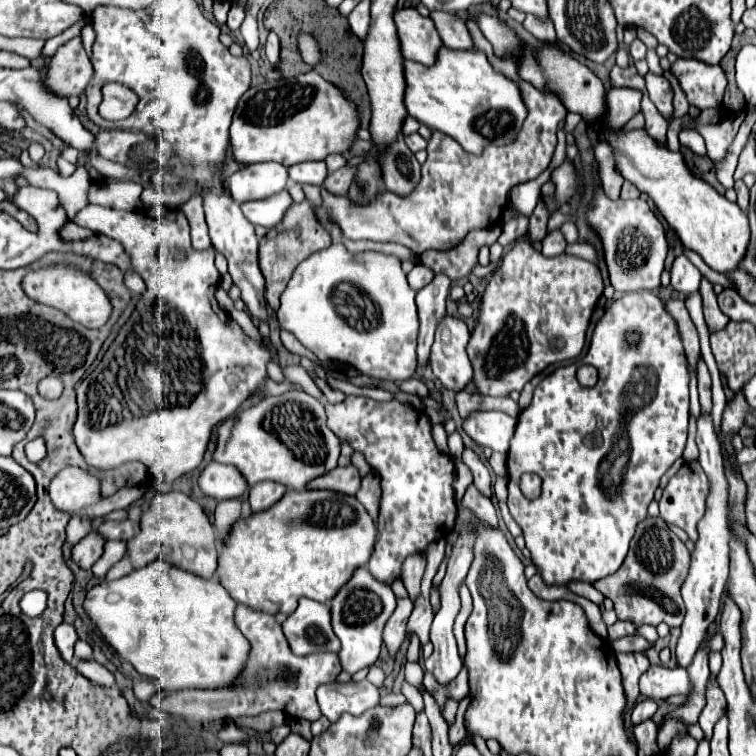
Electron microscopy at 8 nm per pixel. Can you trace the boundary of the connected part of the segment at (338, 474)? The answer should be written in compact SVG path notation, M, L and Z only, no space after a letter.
M354 465L336 467L336 469L332 469L332 473L324 473L324 477L312 479L306 485L306 489L328 489L328 491L336 491L336 493L356 495L356 491L360 489L360 475Z

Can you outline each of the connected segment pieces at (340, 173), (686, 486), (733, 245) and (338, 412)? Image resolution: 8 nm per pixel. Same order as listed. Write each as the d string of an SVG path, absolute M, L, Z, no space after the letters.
M346 165L346 167L330 173L324 181L324 187L334 195L346 195L356 177L356 171L358 171L358 165Z
M698 461L684 463L680 471L666 485L660 499L660 517L666 523L674 523L686 531L686 535L696 541L696 525L706 511L708 477L700 469Z
M630 131L622 135L612 133L606 137L606 143L614 147L616 167L622 177L650 195L686 249L696 251L704 263L718 273L738 269L748 249L750 225L746 213L742 213L736 203L730 203L724 195L716 193L716 189L706 181L696 179L688 171L680 151L672 153L666 147L660 147L646 131Z
M348 395L342 403L326 403L328 427L340 441L360 451L380 477L382 499L378 517L378 541L368 561L370 573L384 583L400 577L402 561L412 553L422 553L432 541L448 535L456 521L454 501L454 461L436 449L432 423L424 411L400 401L374 401Z

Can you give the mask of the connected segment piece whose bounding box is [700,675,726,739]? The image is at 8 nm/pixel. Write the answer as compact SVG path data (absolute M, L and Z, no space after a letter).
M710 675L708 689L706 689L706 707L700 713L700 727L706 735L706 739L712 737L712 729L714 729L716 721L722 717L724 711L726 711L724 693L720 691L720 687L716 683L716 675Z

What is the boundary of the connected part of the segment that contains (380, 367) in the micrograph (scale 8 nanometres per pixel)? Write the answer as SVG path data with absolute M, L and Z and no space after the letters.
M334 235L332 245L320 253L302 261L288 287L280 297L278 323L282 329L290 331L304 347L308 347L320 361L338 361L352 365L364 375L386 379L386 381L406 381L416 371L416 341L418 341L418 313L414 303L416 291L408 285L406 273L398 257L362 251L348 253L340 243L340 235Z

